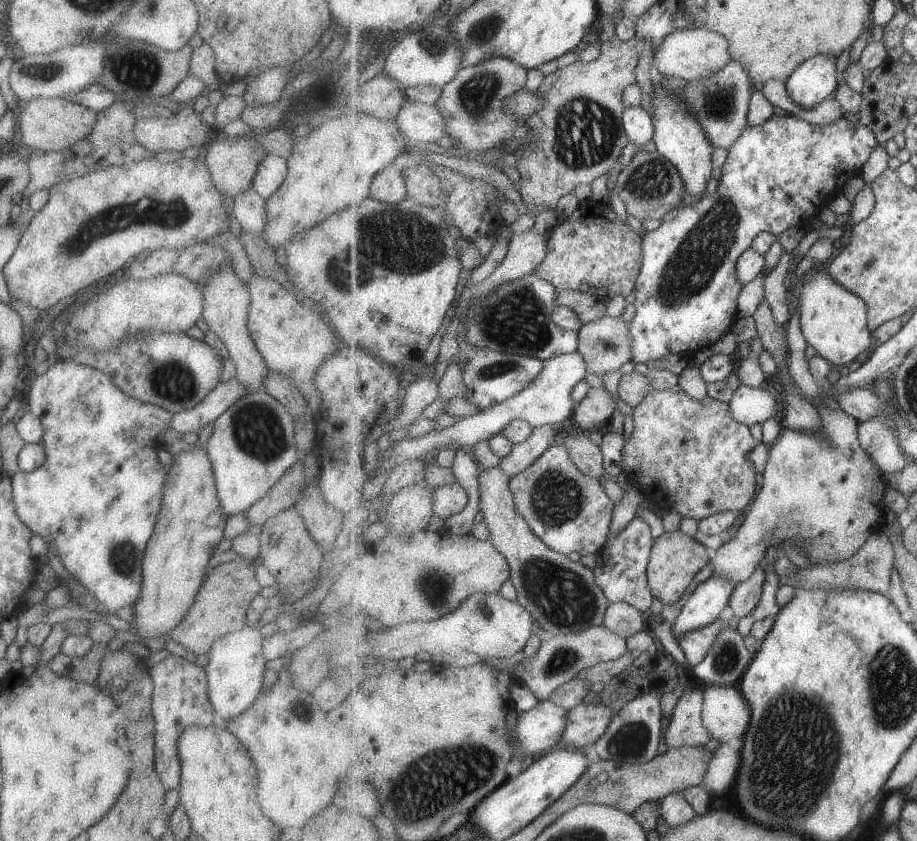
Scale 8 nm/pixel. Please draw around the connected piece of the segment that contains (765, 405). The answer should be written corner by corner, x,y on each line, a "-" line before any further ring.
742,384
733,391
729,402
733,416
749,426
765,424
777,416
777,400
765,386
750,387

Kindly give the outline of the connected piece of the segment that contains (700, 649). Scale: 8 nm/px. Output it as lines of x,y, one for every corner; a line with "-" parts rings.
733,615
732,618
724,620
723,618
718,618
713,624
709,626
703,626
699,630
693,630
693,632
687,632
684,636
678,639
678,644
683,650
686,660
691,668
696,667
701,664
711,646
715,644
717,636
725,630
725,628
737,628
739,624
739,618

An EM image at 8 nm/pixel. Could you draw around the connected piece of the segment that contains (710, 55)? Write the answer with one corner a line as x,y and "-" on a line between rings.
704,26
693,30
677,30
656,51
653,52
652,69
663,76
683,78
688,81
703,80
723,70
733,60
732,45
718,32
707,30

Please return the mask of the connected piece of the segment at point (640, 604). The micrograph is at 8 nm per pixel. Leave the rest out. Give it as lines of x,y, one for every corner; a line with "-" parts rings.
637,516
619,534
607,539
605,546
597,552
593,567
596,581
610,603
629,603
648,615
649,608
655,602
648,580
649,562
655,542
649,522

